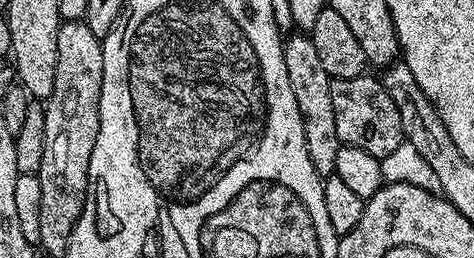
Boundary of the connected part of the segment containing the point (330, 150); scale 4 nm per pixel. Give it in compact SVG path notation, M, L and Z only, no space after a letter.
M291 33L283 39L283 60L285 73L289 73L289 85L293 85L293 97L297 97L297 109L305 129L305 149L309 149L309 159L321 177L334 175L341 144L337 137L337 120L333 114L331 75L325 73L317 49L307 33Z

